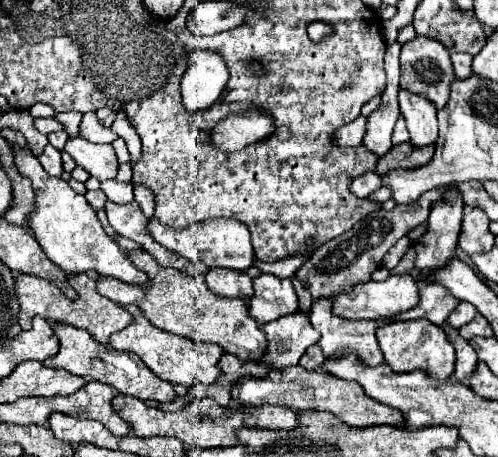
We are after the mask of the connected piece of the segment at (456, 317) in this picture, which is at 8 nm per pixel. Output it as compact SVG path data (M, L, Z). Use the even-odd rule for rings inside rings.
M460 302L460 306L448 316L448 324L454 326L454 328L460 328L464 324L468 324L470 320L474 320L474 316L478 314L478 310L470 304L470 302Z

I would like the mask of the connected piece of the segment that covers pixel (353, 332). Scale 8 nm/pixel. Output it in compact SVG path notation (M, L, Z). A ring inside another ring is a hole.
M316 298L310 310L310 322L320 332L320 346L324 356L332 356L340 348L354 348L366 364L384 362L382 350L376 340L374 322L342 320L332 312L330 298Z

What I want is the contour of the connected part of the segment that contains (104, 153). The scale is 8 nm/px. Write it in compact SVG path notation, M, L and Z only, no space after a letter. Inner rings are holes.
M70 138L64 148L78 166L100 182L112 180L118 172L118 158L112 144L92 144L86 138Z

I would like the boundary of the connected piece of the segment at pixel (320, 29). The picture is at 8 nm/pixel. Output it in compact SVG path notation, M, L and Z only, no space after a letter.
M316 20L316 22L310 22L308 24L308 36L310 36L310 40L322 40L322 36L326 36L326 34L330 34L332 32L332 28L328 26L328 22L322 22L322 20Z

